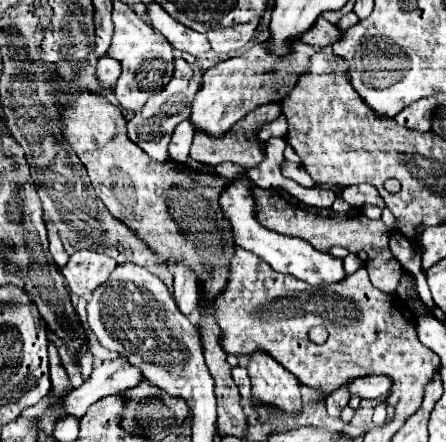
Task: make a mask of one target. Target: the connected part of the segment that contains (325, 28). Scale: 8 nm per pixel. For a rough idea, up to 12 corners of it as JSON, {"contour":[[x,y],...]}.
{"contour":[[317,18],[301,42],[311,46],[329,46],[341,38],[337,26]]}

